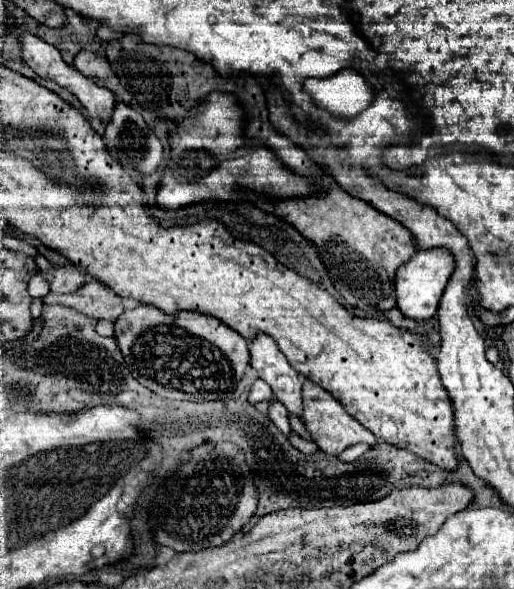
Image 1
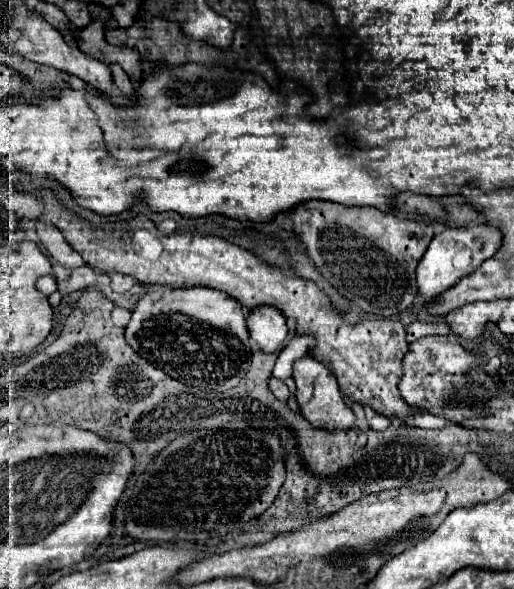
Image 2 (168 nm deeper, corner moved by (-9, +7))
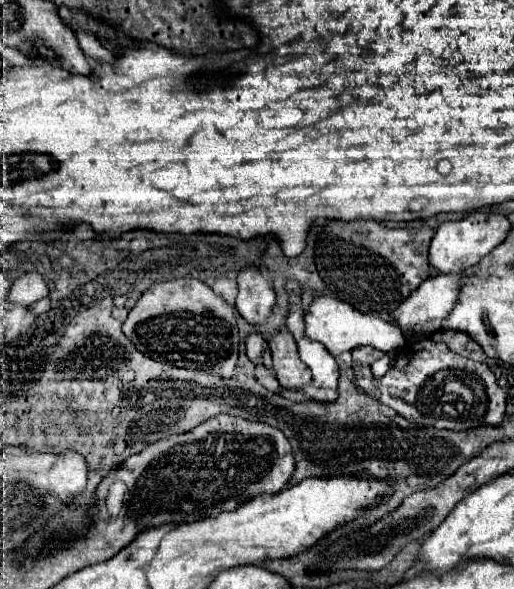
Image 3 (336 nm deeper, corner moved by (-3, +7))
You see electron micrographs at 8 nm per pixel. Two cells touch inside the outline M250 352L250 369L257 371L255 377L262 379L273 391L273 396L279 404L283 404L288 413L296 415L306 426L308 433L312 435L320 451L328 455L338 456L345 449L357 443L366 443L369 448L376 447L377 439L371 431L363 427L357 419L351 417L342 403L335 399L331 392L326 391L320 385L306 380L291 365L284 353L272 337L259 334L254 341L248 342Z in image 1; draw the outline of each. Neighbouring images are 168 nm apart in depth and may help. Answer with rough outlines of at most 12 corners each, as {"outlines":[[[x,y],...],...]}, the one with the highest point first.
{"outlines":[[[272,337],[248,342],[250,369],[288,413],[303,414],[305,378]],[[305,379],[300,420],[320,451],[378,445],[331,392]]]}

